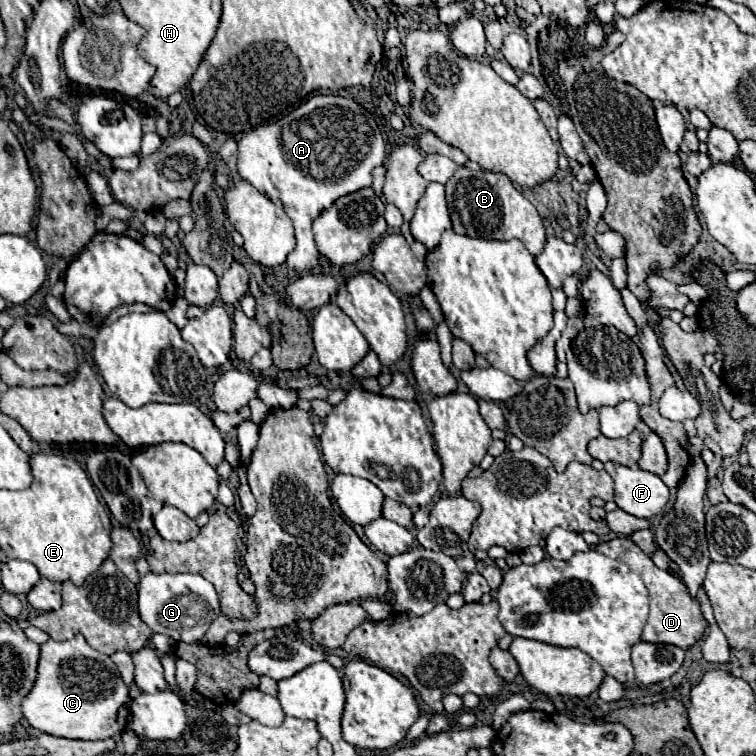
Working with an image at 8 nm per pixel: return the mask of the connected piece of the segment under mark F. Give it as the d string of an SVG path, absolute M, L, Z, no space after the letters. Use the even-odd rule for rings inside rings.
M618 465L614 485L616 505L634 517L652 519L668 501L668 487L662 483L662 479L642 469Z

